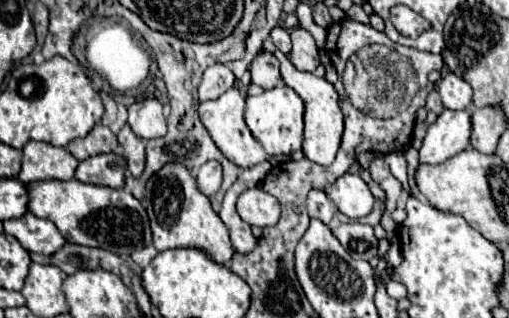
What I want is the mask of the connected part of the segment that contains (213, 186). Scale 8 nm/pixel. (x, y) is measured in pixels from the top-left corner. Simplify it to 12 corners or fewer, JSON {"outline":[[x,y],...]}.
{"outline":[[209,160],[197,170],[201,192],[213,196],[223,180],[221,164]]}

